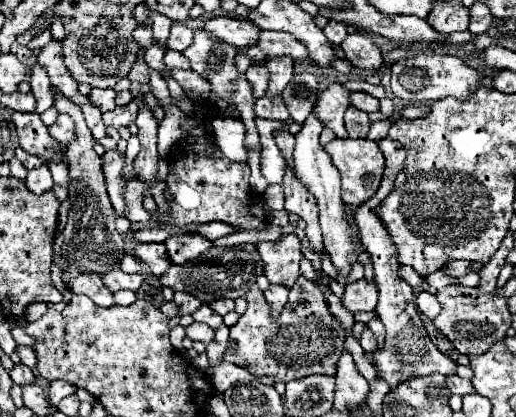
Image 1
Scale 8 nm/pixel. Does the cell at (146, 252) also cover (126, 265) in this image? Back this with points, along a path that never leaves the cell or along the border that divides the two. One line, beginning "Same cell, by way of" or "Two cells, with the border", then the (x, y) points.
Two cells, with the border (131, 252), (135, 258), (137, 258), (144, 264), (145, 267)

